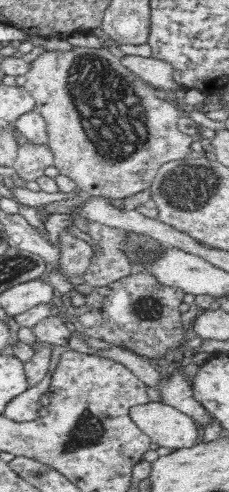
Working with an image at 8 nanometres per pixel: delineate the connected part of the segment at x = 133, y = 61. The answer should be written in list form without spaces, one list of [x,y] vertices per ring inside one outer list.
[[[125,55],[121,58],[122,64],[127,67],[130,72],[133,72],[138,78],[141,78],[154,90],[162,89],[170,93],[186,92],[190,89],[178,84],[175,79],[175,69],[163,60],[142,58],[141,56]]]

